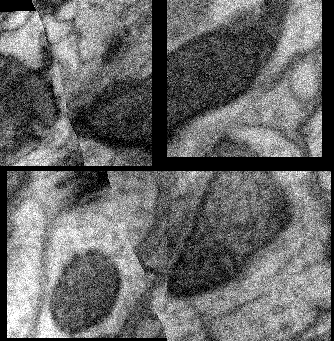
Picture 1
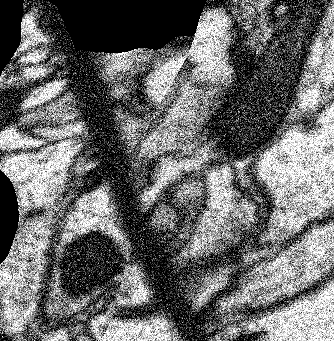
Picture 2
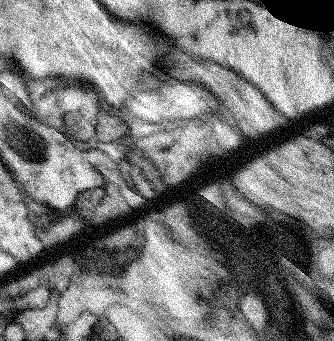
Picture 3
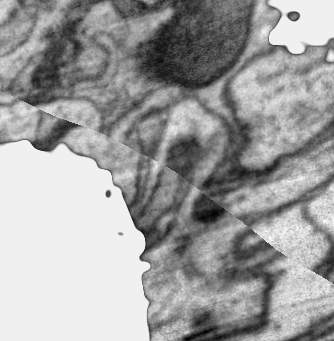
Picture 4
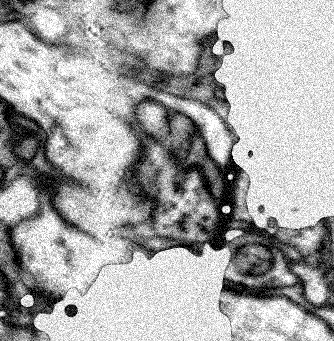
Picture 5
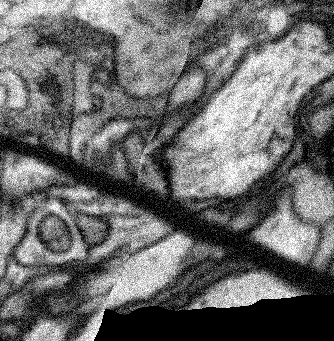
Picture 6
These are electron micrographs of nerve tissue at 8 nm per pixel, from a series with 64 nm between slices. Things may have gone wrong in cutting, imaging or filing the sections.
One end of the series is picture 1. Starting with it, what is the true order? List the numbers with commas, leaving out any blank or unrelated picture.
1, 4, 2, 3, 5, 6

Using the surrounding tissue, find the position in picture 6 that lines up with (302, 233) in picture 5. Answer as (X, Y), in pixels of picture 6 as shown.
(18, 195)

